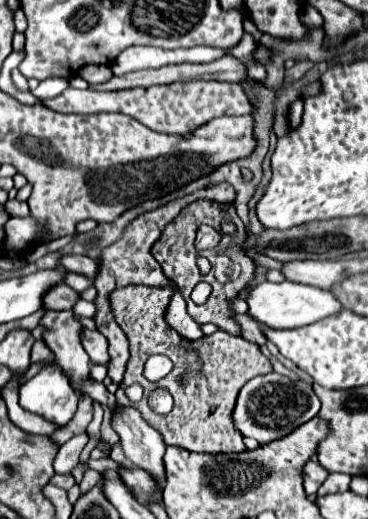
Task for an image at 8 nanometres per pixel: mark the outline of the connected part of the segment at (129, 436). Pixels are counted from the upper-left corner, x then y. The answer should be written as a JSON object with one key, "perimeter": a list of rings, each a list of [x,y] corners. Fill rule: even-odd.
{"perimeter":[[[87,381],[87,383],[83,383],[81,393],[89,393],[91,399],[97,399],[101,405],[105,403],[109,409],[113,409],[113,429],[115,429],[117,435],[121,437],[121,447],[123,447],[127,459],[131,459],[139,469],[151,473],[153,479],[157,479],[157,495],[161,495],[161,489],[163,489],[163,485],[165,485],[165,469],[163,469],[165,441],[163,441],[163,435],[159,435],[159,433],[155,431],[155,427],[151,427],[151,425],[143,419],[143,415],[141,415],[139,411],[135,411],[135,407],[121,407],[121,405],[117,403],[115,395],[109,393],[103,383]]]}

